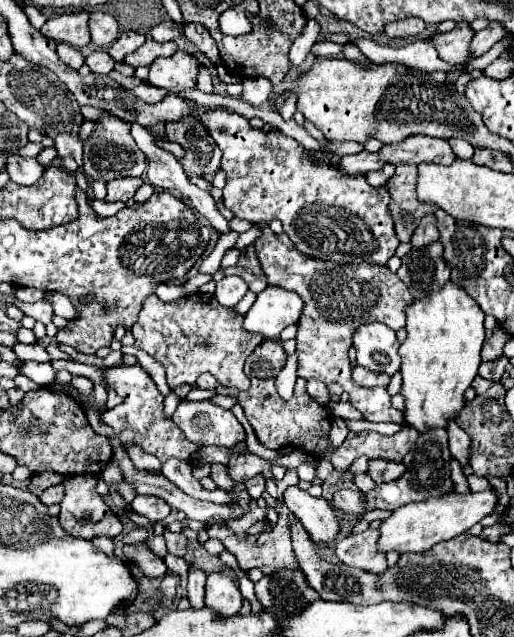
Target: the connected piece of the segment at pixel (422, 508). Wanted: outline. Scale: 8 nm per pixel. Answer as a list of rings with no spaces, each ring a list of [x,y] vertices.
[[[492,487],[482,493],[468,493],[468,495],[452,493],[452,495],[444,495],[440,499],[434,497],[434,499],[426,499],[420,503],[402,505],[398,511],[394,511],[388,519],[382,521],[382,525],[378,529],[380,531],[378,551],[380,553],[396,551],[400,555],[410,553],[410,551],[428,551],[436,543],[458,537],[460,533],[464,533],[466,529],[476,525],[482,517],[486,517],[494,511],[496,503],[498,503],[498,493]]]

